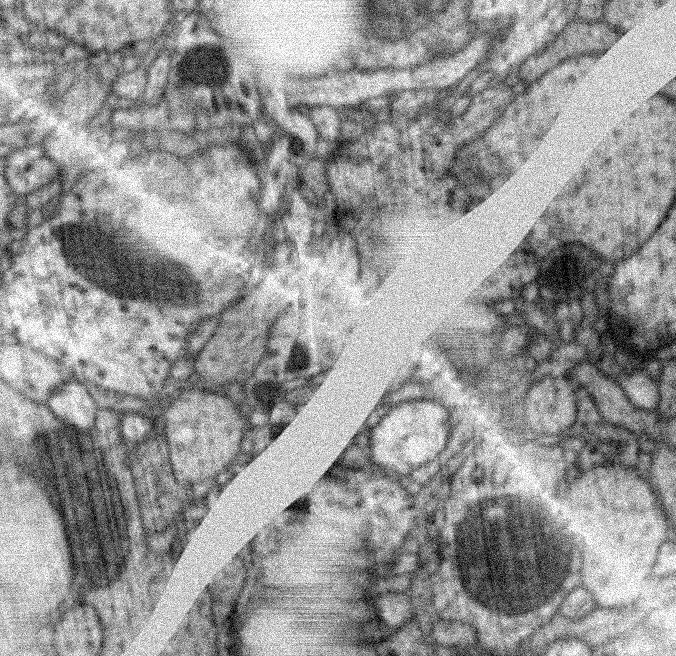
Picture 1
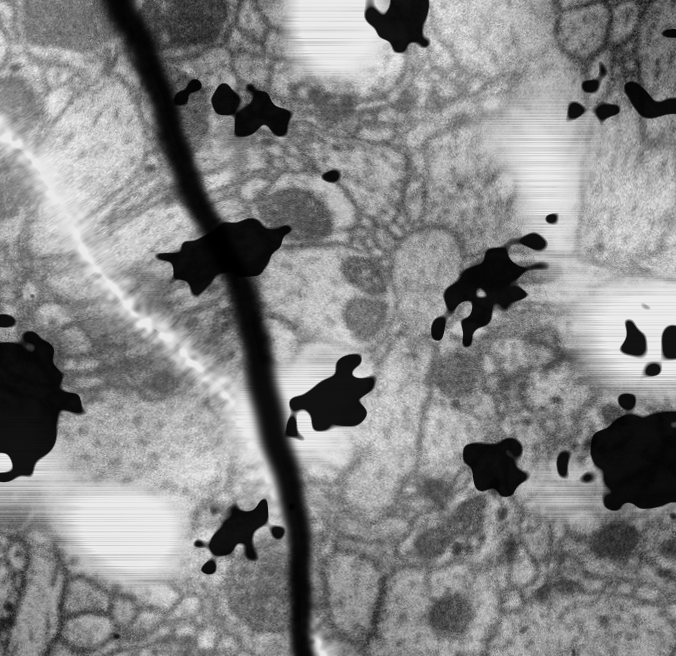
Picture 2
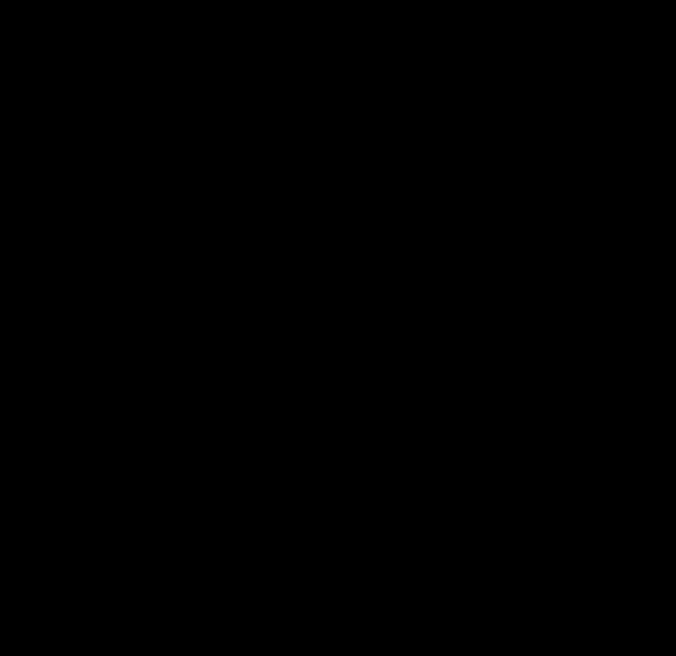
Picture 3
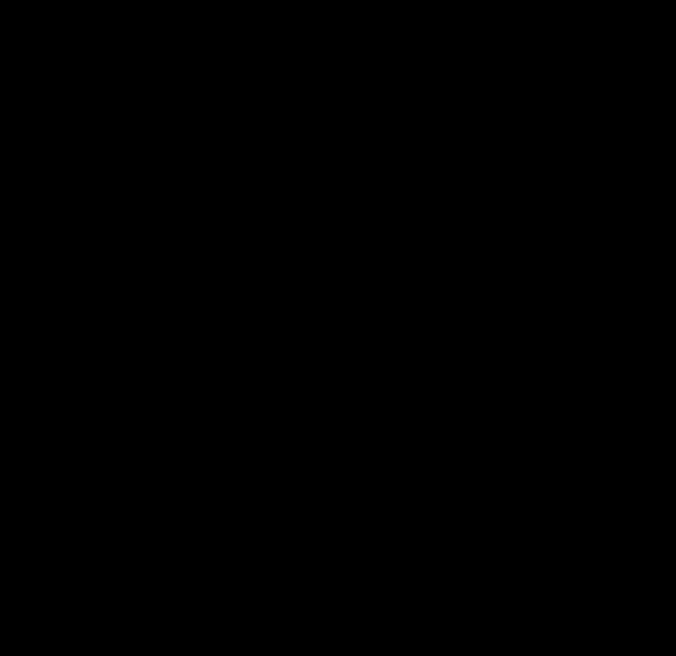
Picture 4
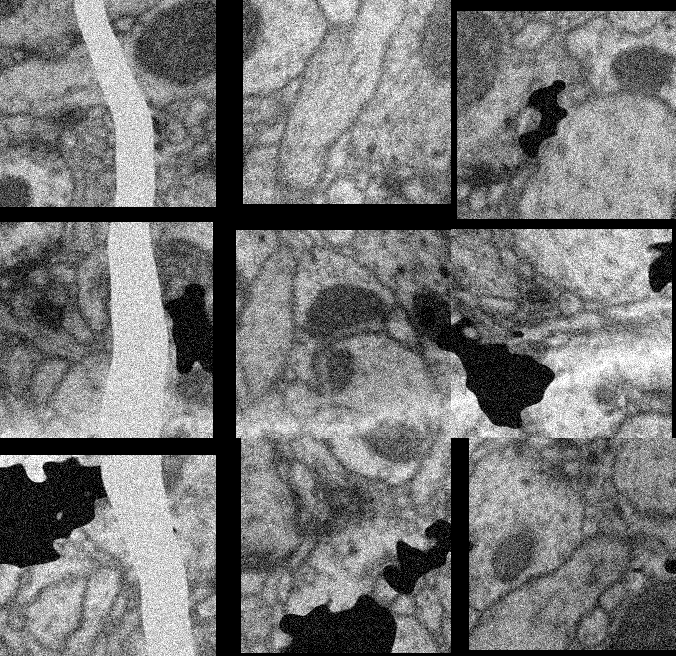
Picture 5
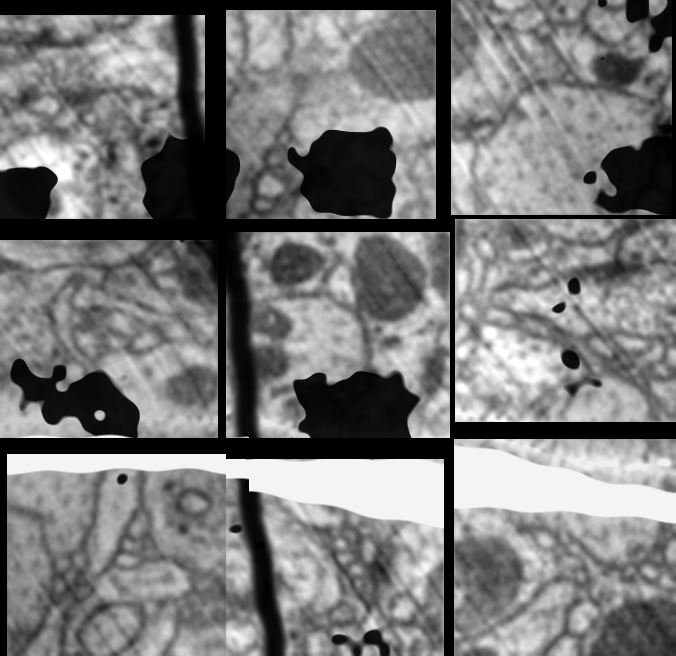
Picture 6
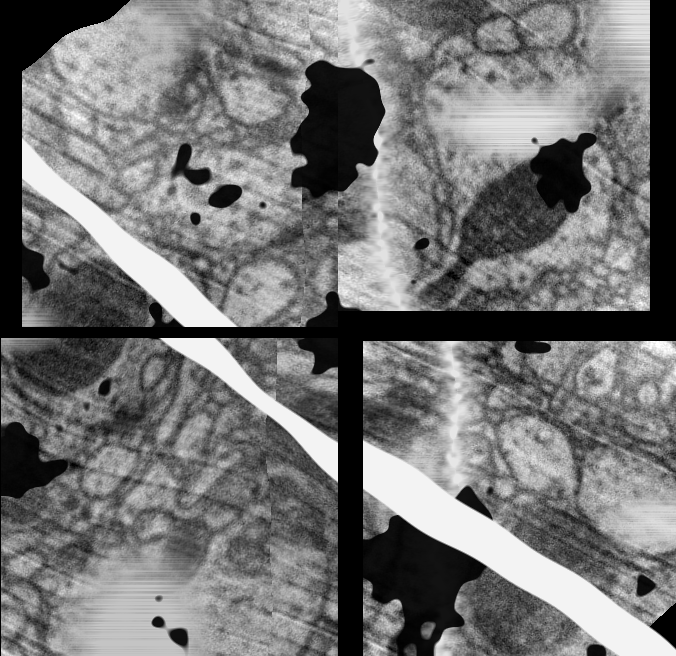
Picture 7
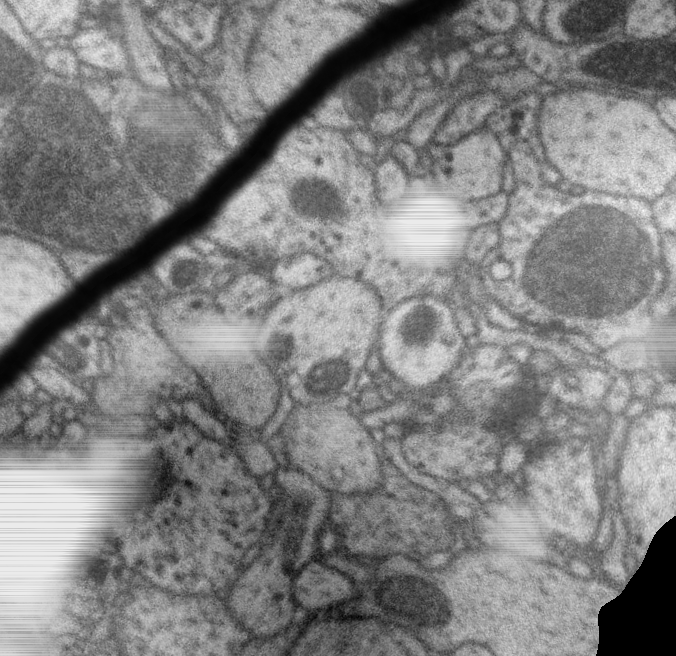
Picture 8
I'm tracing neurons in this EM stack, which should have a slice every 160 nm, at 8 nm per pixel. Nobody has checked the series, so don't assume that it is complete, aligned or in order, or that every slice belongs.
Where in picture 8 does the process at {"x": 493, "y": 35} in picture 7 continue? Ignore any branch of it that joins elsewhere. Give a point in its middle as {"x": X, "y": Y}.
{"x": 318, "y": 585}

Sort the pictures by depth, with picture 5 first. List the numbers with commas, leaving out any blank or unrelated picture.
5, 6, 2, 8, 1, 7

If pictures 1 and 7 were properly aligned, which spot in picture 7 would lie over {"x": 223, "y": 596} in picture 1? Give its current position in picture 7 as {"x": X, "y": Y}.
{"x": 322, "y": 50}

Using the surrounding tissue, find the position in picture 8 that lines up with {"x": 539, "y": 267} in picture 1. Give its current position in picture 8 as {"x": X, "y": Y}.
{"x": 359, "y": 122}

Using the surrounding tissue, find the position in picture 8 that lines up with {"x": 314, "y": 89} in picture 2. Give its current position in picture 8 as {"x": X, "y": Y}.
{"x": 558, "y": 422}

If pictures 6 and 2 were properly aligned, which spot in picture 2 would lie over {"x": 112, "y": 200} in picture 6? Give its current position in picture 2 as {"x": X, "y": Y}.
{"x": 542, "y": 419}

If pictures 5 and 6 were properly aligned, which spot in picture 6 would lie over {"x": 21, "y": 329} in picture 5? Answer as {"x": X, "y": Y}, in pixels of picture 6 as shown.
{"x": 88, "y": 315}

